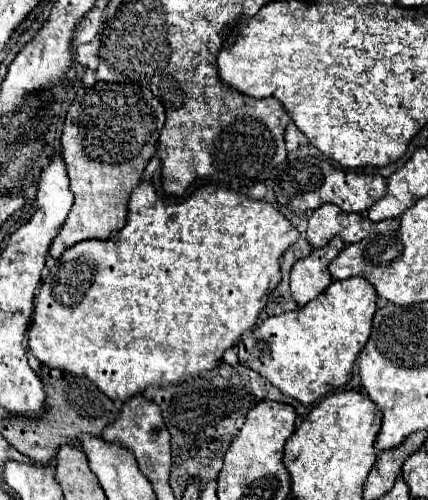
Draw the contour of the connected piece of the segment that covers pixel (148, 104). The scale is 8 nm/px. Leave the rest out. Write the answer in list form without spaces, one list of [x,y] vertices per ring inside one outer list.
[[[93,83],[91,87],[83,89],[83,93],[71,103],[65,117],[65,125],[63,125],[63,135],[61,135],[63,151],[61,153],[67,163],[67,173],[71,179],[71,191],[75,195],[75,203],[59,235],[51,243],[49,253],[55,259],[59,259],[61,253],[67,247],[75,245],[77,241],[109,239],[125,226],[131,191],[139,185],[147,161],[157,151],[157,139],[163,129],[163,123],[165,123],[165,107],[149,89],[139,89],[139,85]]]

